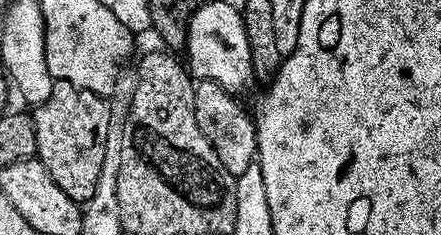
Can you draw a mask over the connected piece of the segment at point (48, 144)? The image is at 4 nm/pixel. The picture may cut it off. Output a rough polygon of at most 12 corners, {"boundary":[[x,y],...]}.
{"boundary":[[66,80],[33,109],[36,158],[82,206],[111,105]]}

